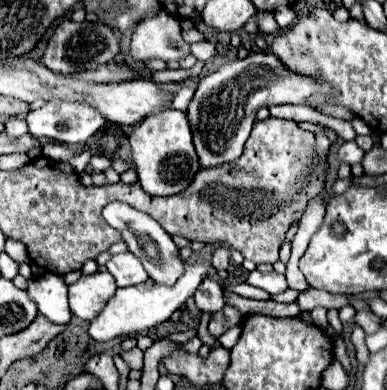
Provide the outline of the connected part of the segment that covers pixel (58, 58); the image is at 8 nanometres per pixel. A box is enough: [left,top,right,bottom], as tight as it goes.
[42,20,120,74]

